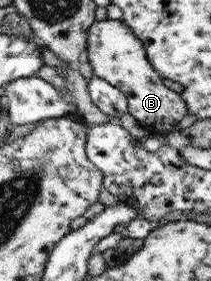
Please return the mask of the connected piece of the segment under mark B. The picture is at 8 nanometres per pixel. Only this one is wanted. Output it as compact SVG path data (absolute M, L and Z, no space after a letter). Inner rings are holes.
M108 18L102 21L95 20L88 29L85 51L88 54L88 62L94 70L93 75L111 83L126 95L128 113L142 126L154 131L164 125L177 125L184 115L189 114L182 95L166 87L163 78L148 62L144 47L122 20Z

